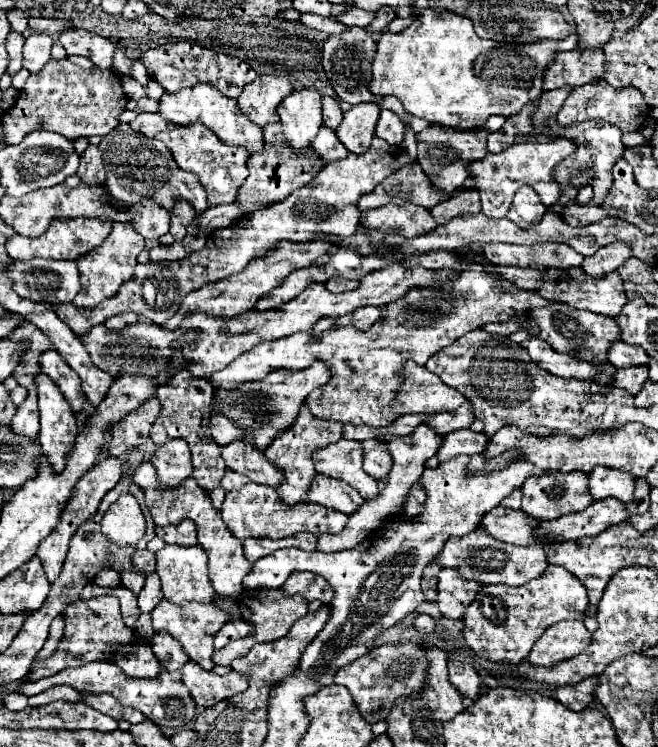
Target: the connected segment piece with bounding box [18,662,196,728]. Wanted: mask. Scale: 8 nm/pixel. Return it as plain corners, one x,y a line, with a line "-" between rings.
92,662
82,668
66,668
60,674
50,676
50,678
40,678
36,682
24,682
24,686
20,686
18,692
26,694
26,696
34,696
56,684
70,684
76,690
86,690
86,692
94,692
94,694
104,694
104,692
112,694
120,704
140,710
148,720
152,720
154,724
164,726
164,728
188,728
192,724
192,720
196,718
194,700
190,698
190,692
182,684
180,672
162,672
156,678
138,680
138,678
126,676
116,664

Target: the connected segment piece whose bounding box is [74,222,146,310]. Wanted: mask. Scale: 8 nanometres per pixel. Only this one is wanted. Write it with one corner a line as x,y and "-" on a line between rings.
116,222
114,230
110,232
110,238
106,238
106,242
102,246
98,246
98,250
90,250
90,254
86,254
86,258
78,258
78,270
80,270
81,291
78,298
74,298
74,304
78,308
94,308
98,306
102,300
112,298
120,286
124,282
128,282
134,274
134,268
138,264
138,254
144,250
146,240
130,226
130,224
122,224

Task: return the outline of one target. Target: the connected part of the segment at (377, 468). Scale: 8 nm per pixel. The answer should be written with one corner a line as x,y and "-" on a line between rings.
364,440
362,448
364,448
364,470
376,480
386,478
392,466
388,444
382,440

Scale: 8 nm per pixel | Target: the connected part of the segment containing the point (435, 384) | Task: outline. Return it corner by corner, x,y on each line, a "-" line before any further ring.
408,360
404,364
404,380
390,406
398,416
402,416
418,412
450,412
464,402
466,396
460,390
444,384
436,374

